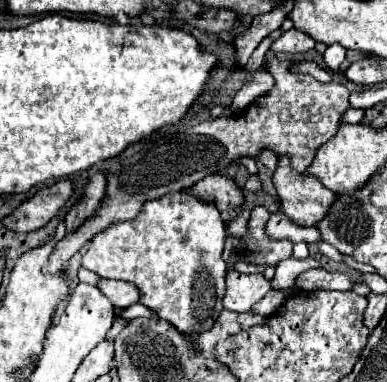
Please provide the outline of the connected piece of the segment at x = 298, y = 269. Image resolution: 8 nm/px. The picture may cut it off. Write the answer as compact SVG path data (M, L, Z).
M288 258L284 262L276 264L276 276L272 278L272 288L274 290L288 290L294 286L296 278L306 272L306 270L322 268L322 265L314 258Z

